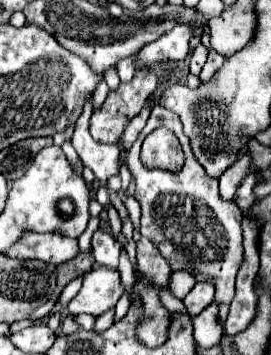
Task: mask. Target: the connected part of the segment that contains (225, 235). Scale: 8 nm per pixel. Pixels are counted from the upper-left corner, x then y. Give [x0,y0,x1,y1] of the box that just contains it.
[123,105,243,303]

